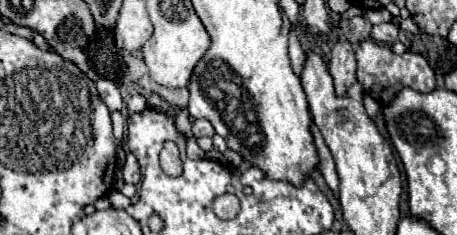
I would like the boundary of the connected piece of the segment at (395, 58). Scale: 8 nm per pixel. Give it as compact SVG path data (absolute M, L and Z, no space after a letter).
M364 39L356 51L356 59L358 59L358 81L364 85L366 93L372 99L376 99L380 105L392 103L396 93L400 93L404 87L410 87L420 93L430 93L436 89L434 71L422 55L410 53L410 51L402 55L394 55L388 47L378 45L372 39Z

